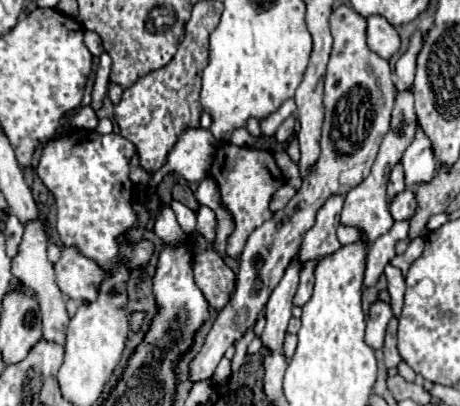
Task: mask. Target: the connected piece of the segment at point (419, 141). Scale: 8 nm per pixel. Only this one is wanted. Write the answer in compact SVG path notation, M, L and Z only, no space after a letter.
M420 125L416 129L412 143L404 151L402 165L404 165L408 187L430 181L434 177L436 169L438 169L438 161L436 161L436 155L434 155L432 141L428 139L428 135L422 131Z

